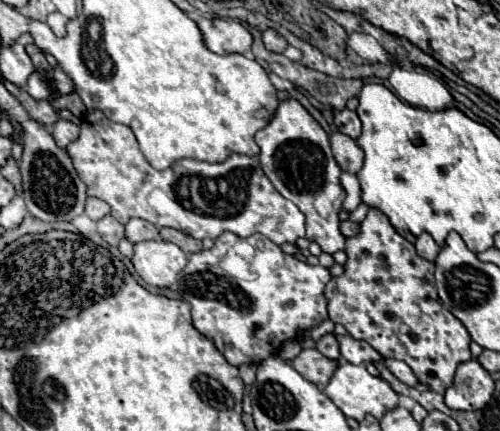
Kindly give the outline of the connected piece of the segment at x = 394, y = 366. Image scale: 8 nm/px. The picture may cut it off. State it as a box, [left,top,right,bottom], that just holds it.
[386,359,418,387]

